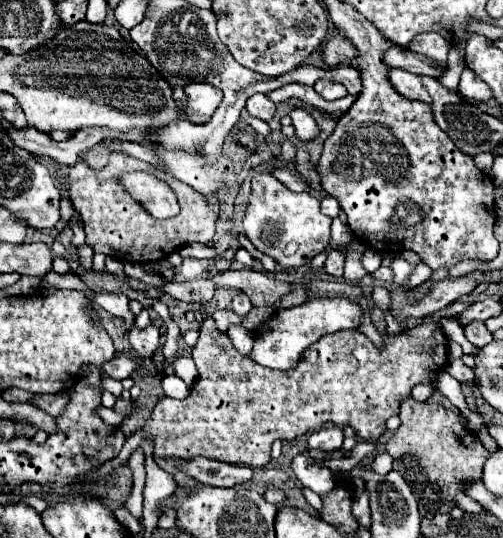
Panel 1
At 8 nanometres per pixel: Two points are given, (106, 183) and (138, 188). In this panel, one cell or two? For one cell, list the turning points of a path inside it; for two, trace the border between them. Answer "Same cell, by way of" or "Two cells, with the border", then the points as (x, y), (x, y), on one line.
Two cells, with the border (117, 178), (122, 187), (124, 187), (124, 191), (129, 193), (129, 196), (132, 196), (152, 217), (163, 220)

